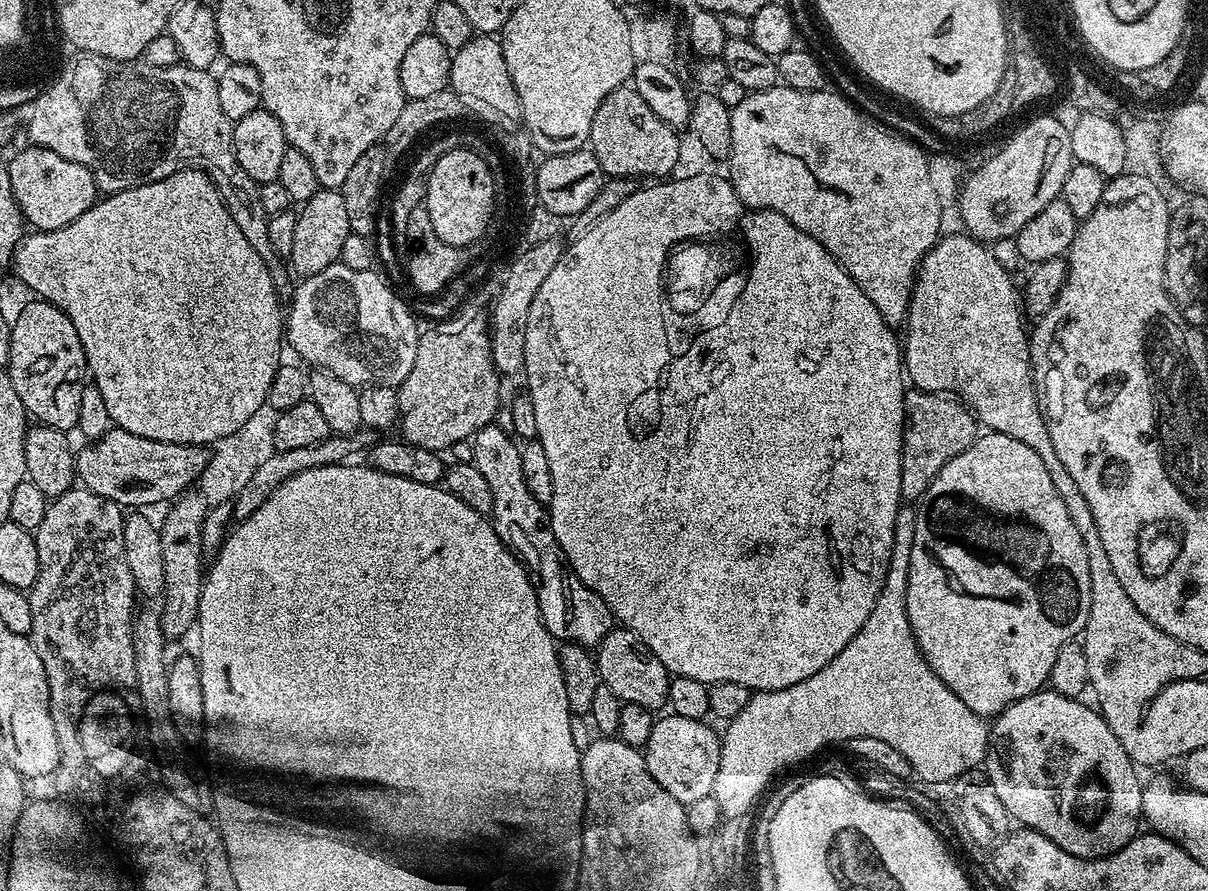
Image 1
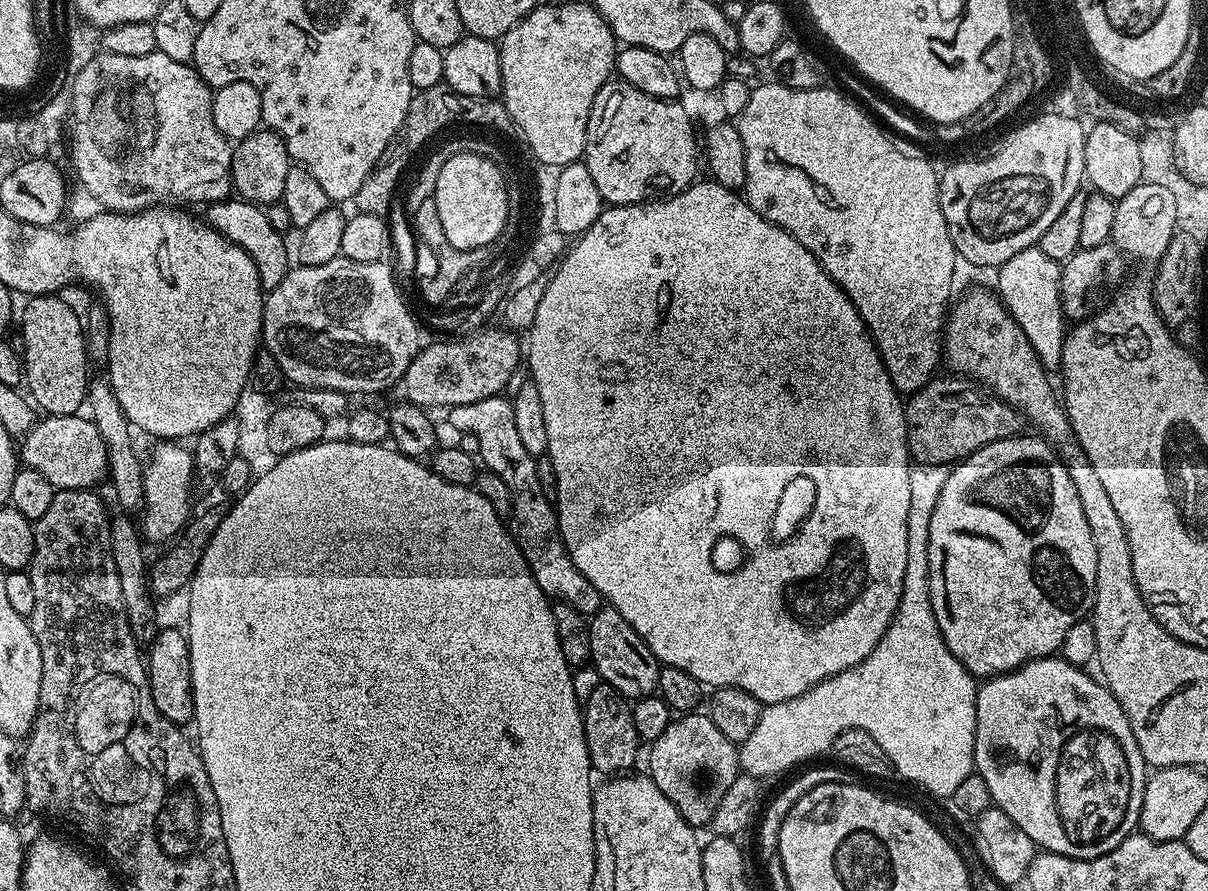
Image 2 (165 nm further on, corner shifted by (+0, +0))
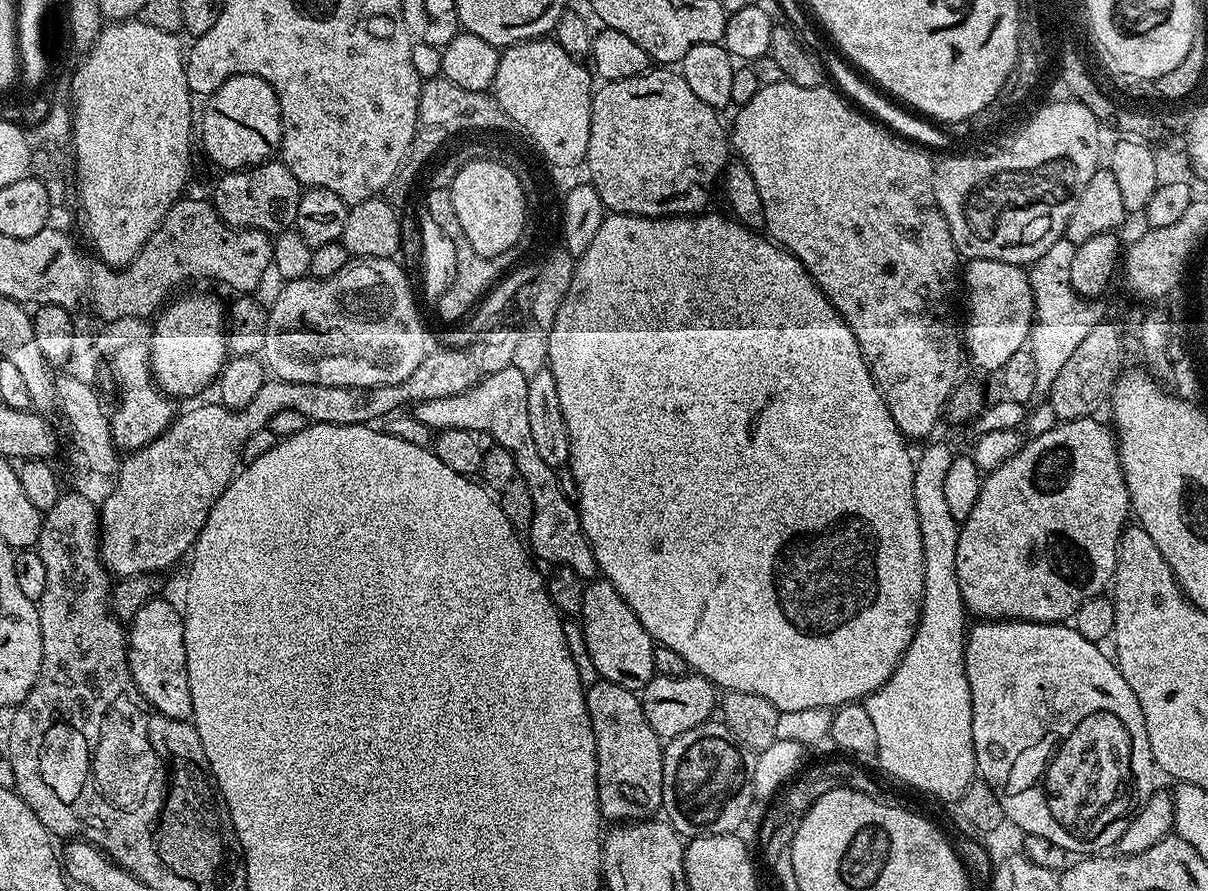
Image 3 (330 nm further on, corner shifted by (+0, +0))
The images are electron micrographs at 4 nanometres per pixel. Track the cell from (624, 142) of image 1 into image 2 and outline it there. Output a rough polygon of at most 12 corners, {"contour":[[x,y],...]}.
{"contour":[[598,90],[582,163],[605,205],[697,179],[679,99]]}

